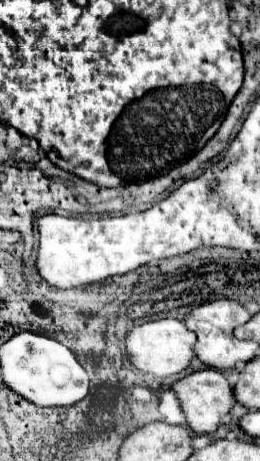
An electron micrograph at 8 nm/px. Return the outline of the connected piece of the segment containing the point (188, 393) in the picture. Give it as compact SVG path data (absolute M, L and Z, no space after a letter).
M203 369L203 371L195 371L191 375L185 375L185 377L181 377L181 379L171 383L171 391L175 393L175 397L181 403L181 409L185 413L187 425L197 435L203 435L203 433L211 435L211 433L215 433L217 425L221 423L221 419L229 413L231 405L235 403L231 385L227 383L225 375L221 371L217 371L217 369Z

